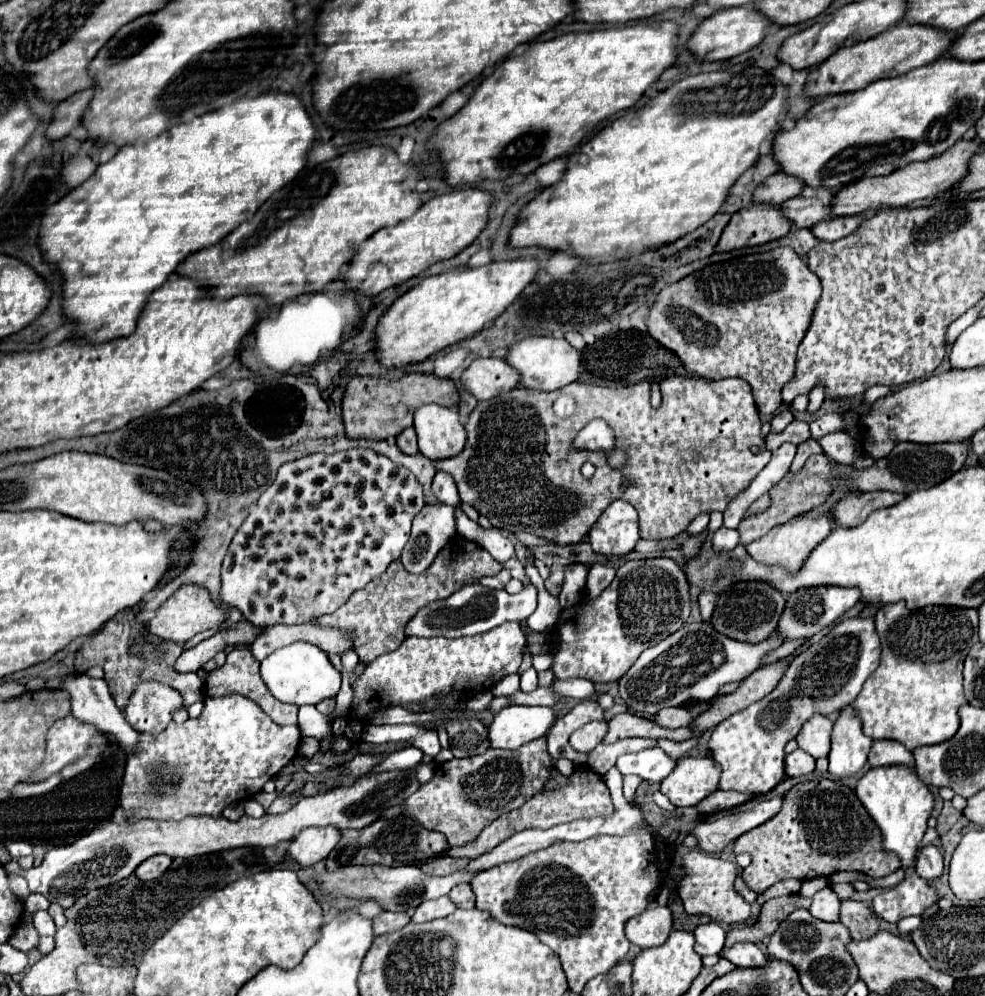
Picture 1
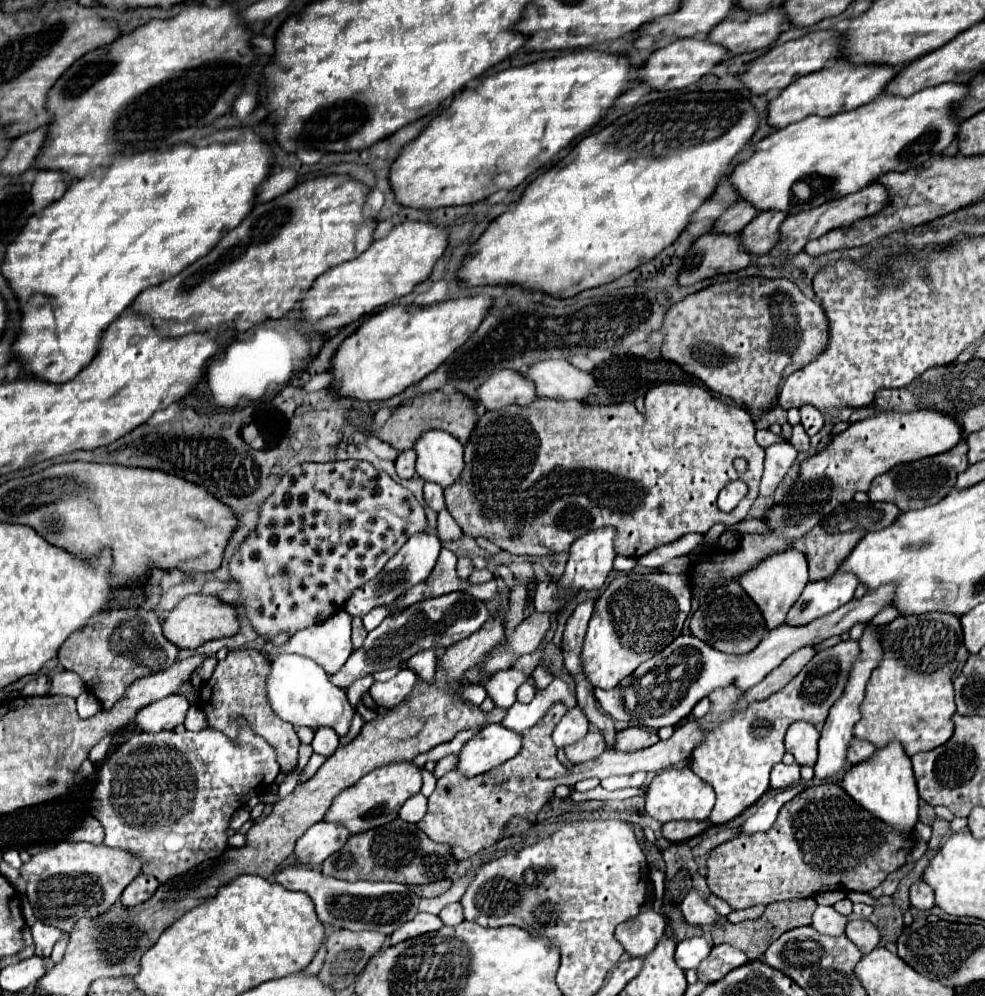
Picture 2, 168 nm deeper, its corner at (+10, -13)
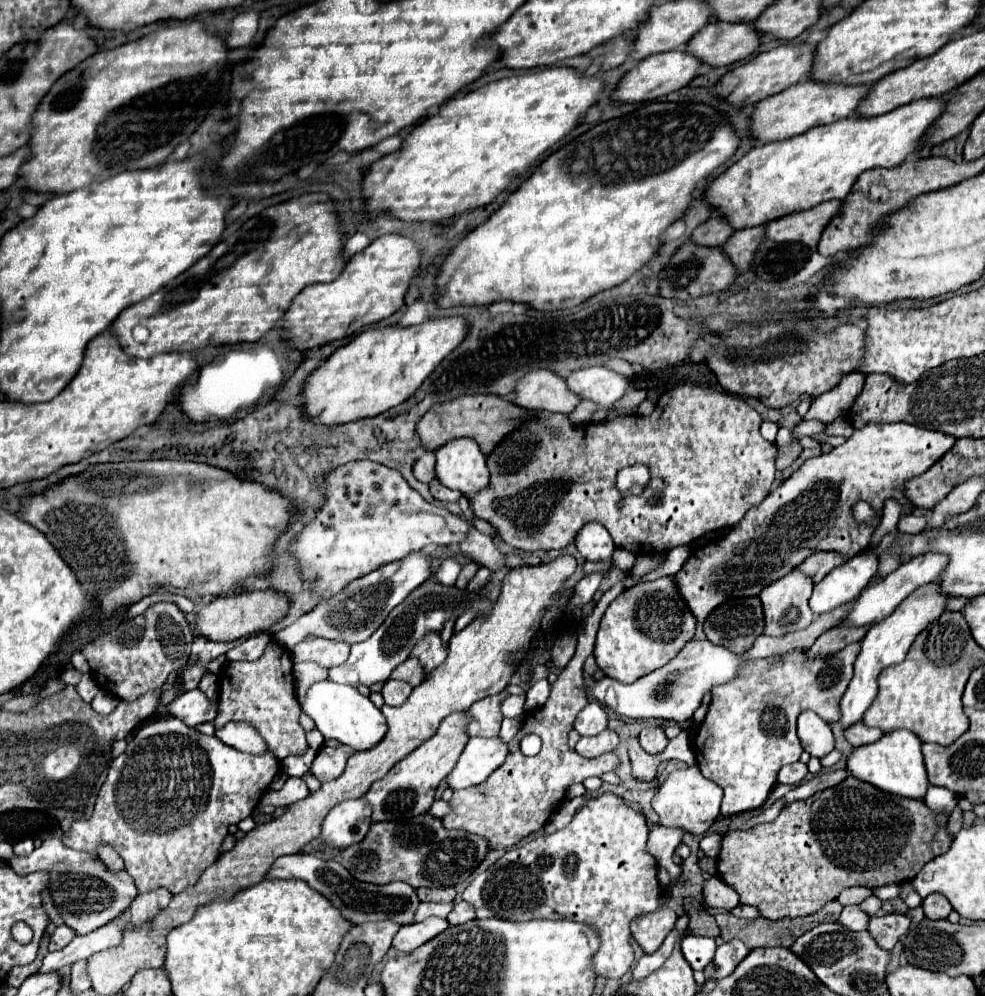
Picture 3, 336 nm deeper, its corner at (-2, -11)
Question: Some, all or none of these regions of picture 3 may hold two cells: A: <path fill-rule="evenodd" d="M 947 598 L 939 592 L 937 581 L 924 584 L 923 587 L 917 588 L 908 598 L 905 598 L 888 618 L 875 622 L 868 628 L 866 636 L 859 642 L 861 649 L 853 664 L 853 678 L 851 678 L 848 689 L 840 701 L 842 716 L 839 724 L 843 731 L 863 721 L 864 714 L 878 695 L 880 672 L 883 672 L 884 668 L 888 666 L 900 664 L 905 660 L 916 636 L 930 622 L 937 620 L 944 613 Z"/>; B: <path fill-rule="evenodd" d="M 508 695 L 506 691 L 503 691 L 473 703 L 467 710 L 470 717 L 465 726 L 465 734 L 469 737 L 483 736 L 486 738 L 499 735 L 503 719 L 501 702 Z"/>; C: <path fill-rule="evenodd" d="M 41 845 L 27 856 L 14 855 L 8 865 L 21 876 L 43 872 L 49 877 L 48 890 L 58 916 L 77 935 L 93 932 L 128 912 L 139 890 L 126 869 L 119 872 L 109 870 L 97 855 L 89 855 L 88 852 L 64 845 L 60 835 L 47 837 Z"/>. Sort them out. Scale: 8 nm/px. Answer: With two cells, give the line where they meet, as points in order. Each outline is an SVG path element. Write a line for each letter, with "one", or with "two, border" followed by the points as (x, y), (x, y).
A: one
B: one
C: one

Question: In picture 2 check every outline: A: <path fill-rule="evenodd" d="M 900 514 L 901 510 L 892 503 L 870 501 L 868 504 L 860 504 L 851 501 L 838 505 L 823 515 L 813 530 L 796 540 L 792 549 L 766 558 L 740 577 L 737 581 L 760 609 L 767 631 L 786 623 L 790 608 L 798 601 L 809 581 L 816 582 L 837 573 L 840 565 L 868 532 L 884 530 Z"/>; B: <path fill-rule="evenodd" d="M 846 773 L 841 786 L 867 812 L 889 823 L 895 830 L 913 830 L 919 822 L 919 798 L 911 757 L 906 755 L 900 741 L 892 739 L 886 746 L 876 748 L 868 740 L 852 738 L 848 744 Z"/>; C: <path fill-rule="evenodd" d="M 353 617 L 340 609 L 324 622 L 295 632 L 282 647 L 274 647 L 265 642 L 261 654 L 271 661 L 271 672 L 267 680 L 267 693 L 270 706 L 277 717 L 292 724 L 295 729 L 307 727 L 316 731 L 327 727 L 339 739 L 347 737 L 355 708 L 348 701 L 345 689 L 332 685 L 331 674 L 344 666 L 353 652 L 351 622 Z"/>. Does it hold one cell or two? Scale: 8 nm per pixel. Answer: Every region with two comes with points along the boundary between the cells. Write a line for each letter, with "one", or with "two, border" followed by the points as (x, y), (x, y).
A: two, border (792, 547), (804, 556), (809, 580)
B: two, border (876, 748), (871, 756), (864, 761), (848, 766)
C: two, border (271, 661), (284, 652), (304, 655), (330, 675)

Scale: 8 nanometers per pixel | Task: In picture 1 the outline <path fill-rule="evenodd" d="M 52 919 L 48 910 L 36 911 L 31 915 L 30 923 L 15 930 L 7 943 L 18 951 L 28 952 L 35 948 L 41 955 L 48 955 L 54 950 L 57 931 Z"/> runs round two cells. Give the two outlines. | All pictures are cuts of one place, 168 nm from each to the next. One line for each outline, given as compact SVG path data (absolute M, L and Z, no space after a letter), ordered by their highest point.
M48 910L36 911L30 917L30 923L33 924L37 932L38 944L35 949L44 956L53 951L55 946L57 926L52 919Z
M32 923L20 927L19 930L15 930L14 934L8 938L7 943L9 943L11 947L14 947L14 949L22 952L28 952L36 948L38 939L35 927Z

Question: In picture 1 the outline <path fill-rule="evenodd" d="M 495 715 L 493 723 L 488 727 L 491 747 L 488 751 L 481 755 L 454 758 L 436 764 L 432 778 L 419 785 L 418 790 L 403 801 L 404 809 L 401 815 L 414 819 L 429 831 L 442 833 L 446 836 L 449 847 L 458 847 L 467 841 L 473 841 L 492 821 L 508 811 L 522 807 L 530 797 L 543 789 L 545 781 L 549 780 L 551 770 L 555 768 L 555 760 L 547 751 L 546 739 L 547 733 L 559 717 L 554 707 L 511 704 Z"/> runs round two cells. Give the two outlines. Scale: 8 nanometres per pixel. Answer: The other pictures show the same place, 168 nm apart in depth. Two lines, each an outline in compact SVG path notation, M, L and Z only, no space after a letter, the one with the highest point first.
M514 704L495 715L488 727L490 747L510 750L547 736L559 717L554 707Z
M546 736L518 749L490 748L481 755L454 758L436 764L432 778L403 801L401 815L414 819L429 831L442 833L449 847L458 847L473 841L504 813L522 807L543 789L554 768L555 760L548 754Z

